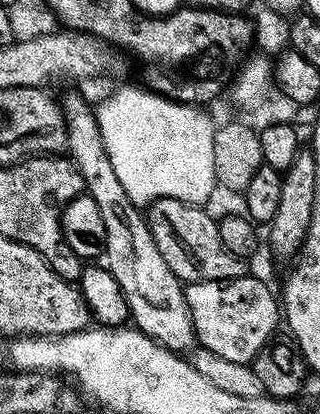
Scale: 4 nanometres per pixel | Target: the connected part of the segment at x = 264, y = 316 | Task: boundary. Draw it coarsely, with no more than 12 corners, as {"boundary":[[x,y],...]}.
{"boundary":[[258,278],[185,287],[197,345],[253,363],[280,326]]}

